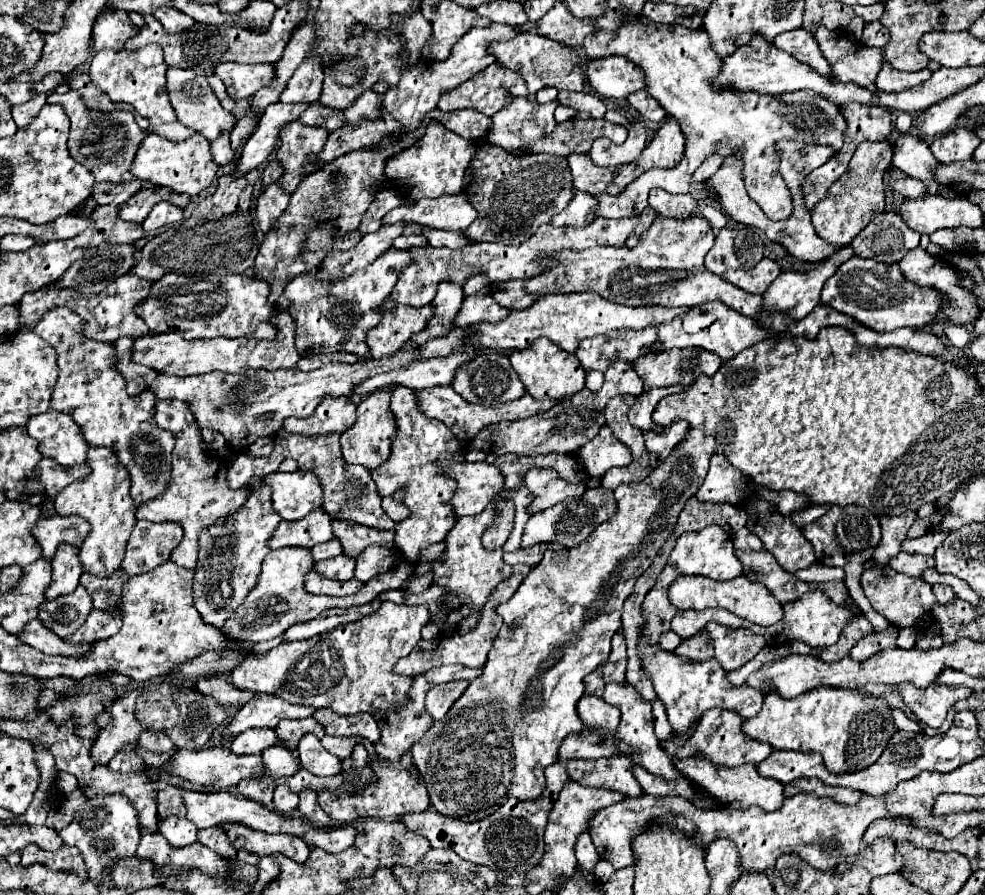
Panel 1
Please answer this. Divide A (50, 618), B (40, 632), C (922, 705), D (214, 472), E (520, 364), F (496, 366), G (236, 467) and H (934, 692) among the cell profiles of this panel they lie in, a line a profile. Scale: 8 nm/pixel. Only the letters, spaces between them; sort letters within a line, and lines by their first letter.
A
B
C H
D
E
F
G

